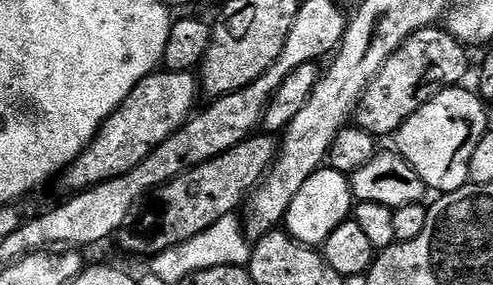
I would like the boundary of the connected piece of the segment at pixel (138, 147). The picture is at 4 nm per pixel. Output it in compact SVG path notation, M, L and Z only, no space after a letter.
M159 69L146 75L131 90L129 97L125 97L123 104L104 121L89 146L62 172L61 180L68 192L88 191L90 187L121 177L129 173L129 169L141 165L161 141L168 139L191 118L196 110L195 94L198 96L200 91L196 76L189 71Z

